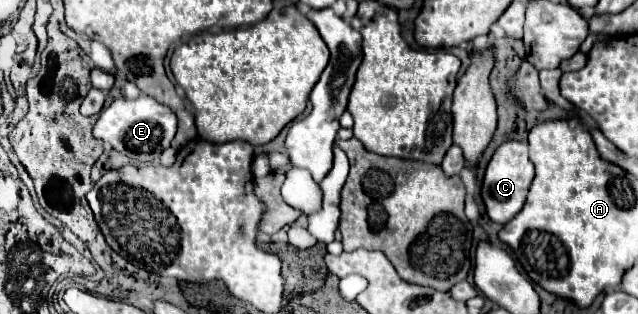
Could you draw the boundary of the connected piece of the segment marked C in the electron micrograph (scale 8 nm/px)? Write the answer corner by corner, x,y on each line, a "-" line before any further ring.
508,140
500,144
486,168
486,176
482,184
482,198
488,216
498,224
506,224
508,220
512,220
512,216
524,206
532,178
534,178
534,164
528,158
528,142

